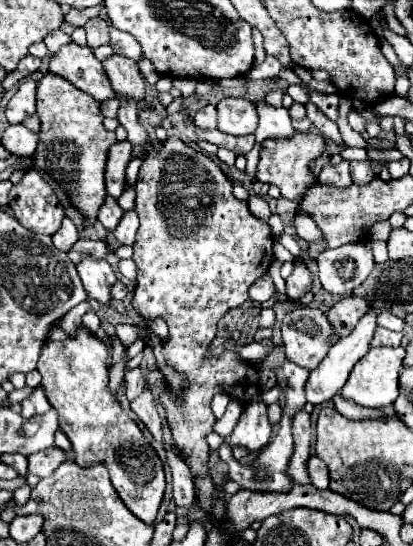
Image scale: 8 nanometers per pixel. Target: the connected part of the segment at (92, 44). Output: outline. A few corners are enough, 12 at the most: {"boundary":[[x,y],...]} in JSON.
{"boundary":[[100,17],[90,19],[84,25],[88,47],[106,45],[108,23]]}

